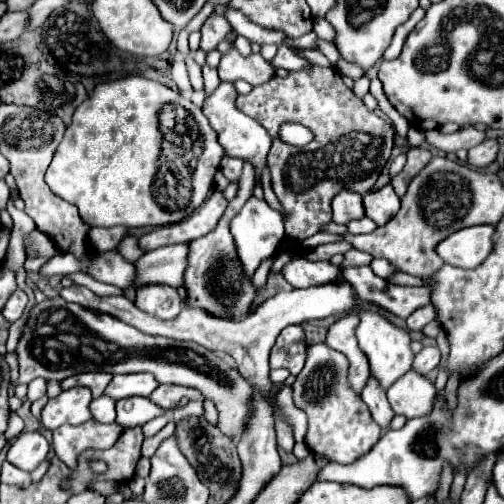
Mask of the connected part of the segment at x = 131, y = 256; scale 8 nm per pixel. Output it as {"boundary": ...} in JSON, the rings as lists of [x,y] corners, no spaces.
{"boundary":[[[127,236],[123,242],[121,242],[121,246],[119,246],[119,254],[125,258],[125,260],[129,260],[129,262],[137,262],[143,254],[147,254],[145,250],[141,250],[141,246],[139,246],[139,242],[137,242],[137,238],[135,236]]]}

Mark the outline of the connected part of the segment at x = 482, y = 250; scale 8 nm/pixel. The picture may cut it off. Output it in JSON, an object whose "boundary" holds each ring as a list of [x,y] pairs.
{"boundary":[[[469,226],[451,234],[437,246],[437,254],[451,266],[477,268],[493,252],[495,226]]]}

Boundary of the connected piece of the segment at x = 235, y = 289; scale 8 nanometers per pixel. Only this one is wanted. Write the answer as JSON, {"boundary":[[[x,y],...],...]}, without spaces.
{"boundary":[[[243,160],[243,170],[237,180],[237,196],[229,202],[225,214],[221,216],[221,222],[211,230],[209,234],[197,238],[191,242],[191,252],[189,252],[189,270],[185,272],[185,286],[187,286],[187,304],[189,306],[199,306],[207,310],[209,314],[221,316],[221,318],[237,318],[245,314],[255,298],[255,288],[249,278],[241,272],[241,264],[235,254],[235,244],[233,236],[229,232],[229,222],[231,218],[241,210],[245,200],[253,194],[253,184],[255,184],[255,170],[249,162]]]}

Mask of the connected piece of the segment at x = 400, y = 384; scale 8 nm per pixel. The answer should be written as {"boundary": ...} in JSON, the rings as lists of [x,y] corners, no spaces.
{"boundary":[[[409,372],[399,378],[389,390],[387,398],[395,414],[405,418],[429,416],[435,406],[435,386],[425,376],[417,372]]]}

